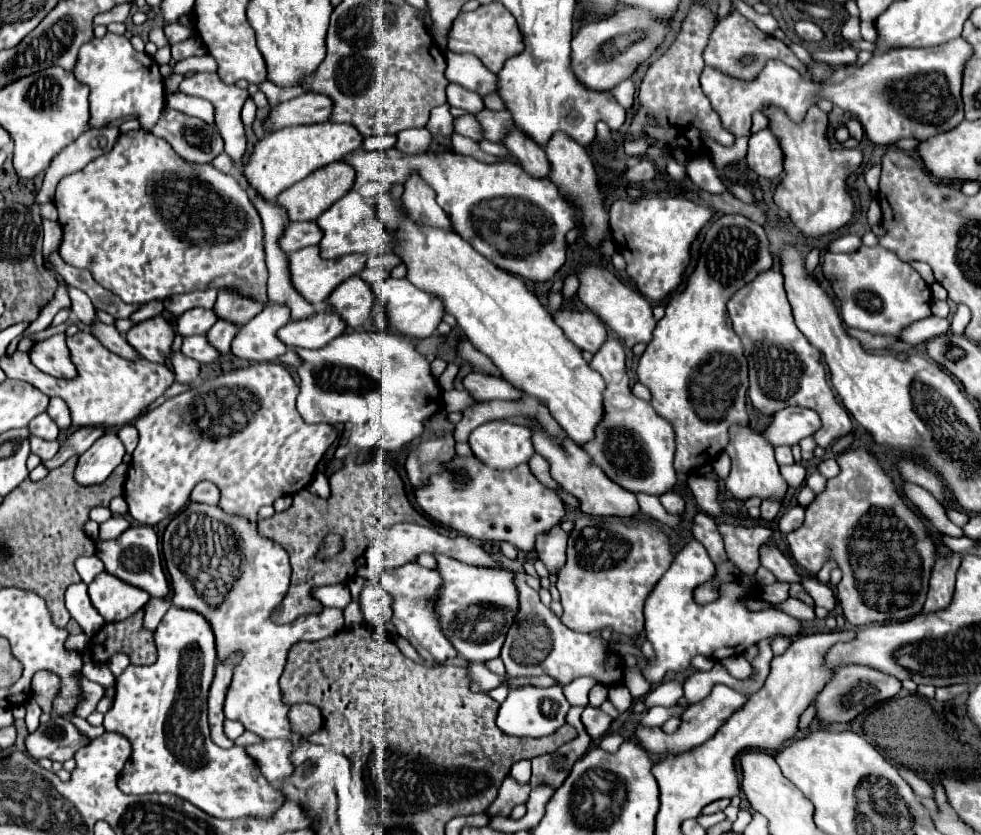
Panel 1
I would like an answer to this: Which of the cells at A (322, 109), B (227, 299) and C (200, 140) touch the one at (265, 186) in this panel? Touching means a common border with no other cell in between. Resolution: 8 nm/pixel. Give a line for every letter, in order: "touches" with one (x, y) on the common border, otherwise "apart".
A: touches (298, 124)
B: apart
C: apart

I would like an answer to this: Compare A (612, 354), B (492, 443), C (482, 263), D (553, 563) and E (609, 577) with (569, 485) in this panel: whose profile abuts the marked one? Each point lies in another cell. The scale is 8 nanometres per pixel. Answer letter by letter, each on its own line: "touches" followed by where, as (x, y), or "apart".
A: touches (605, 473)
B: touches (531, 440)
C: touches (572, 440)
D: apart
E: touches (592, 515)

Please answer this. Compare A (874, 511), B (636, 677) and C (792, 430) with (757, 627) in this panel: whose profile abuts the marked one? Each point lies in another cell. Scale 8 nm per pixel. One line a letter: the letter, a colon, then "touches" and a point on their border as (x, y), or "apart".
A: apart
B: touches (645, 676)
C: apart

